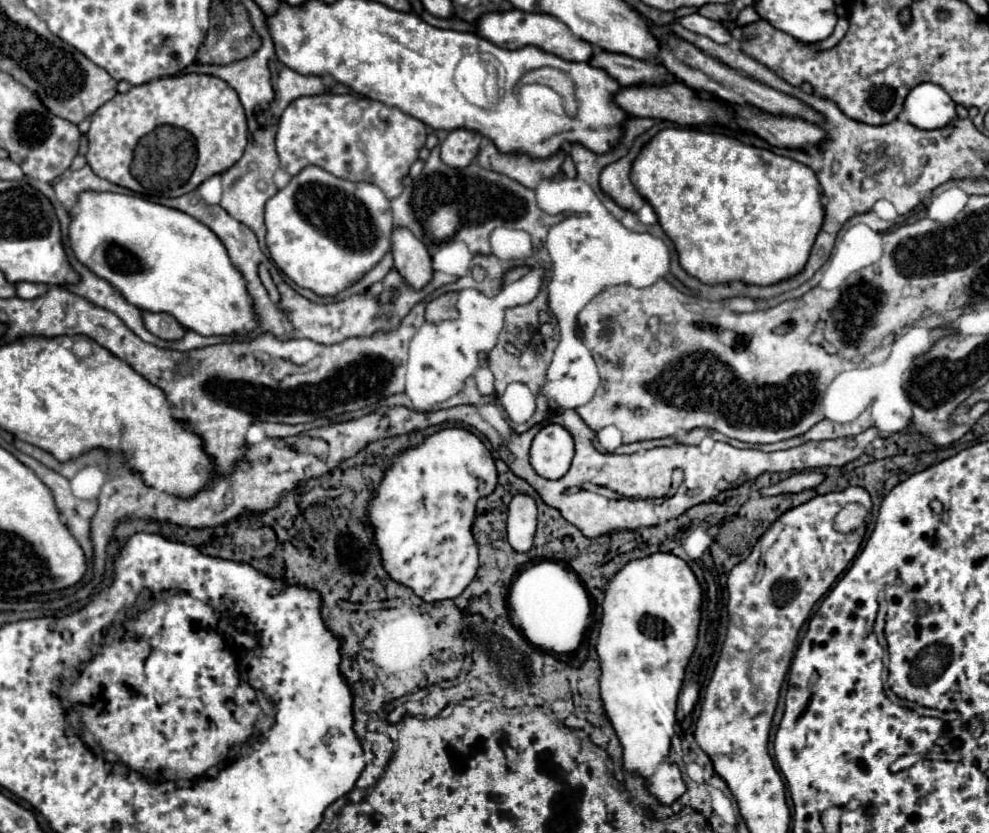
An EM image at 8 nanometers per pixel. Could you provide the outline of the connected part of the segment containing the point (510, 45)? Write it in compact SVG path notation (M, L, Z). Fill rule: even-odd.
M503 11L503 13L485 13L481 21L477 21L477 35L493 41L503 49L521 49L527 45L535 45L547 53L553 53L565 61L589 61L593 57L593 47L587 41L579 41L573 33L551 15L535 15L523 11Z

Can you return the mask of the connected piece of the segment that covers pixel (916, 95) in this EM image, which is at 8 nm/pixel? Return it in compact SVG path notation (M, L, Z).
M935 83L913 87L905 99L903 113L919 129L941 129L957 117L957 105L947 91Z

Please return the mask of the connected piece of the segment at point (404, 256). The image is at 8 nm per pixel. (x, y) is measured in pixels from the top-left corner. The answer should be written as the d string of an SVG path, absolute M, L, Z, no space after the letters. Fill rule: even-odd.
M409 229L393 231L393 259L395 269L401 273L405 283L413 289L423 289L433 279L431 255L423 241L419 241Z

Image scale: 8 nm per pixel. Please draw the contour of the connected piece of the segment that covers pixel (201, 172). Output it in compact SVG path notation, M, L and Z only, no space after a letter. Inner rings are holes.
M189 73L149 81L149 85L137 85L131 87L129 93L117 93L111 101L101 105L93 113L87 139L89 139L89 151L85 155L87 165L101 179L127 187L135 193L143 193L145 187L147 193L155 197L179 197L197 189L205 179L227 171L241 157L247 145L247 119L243 105L237 97L237 91L231 89L223 79L213 75Z

